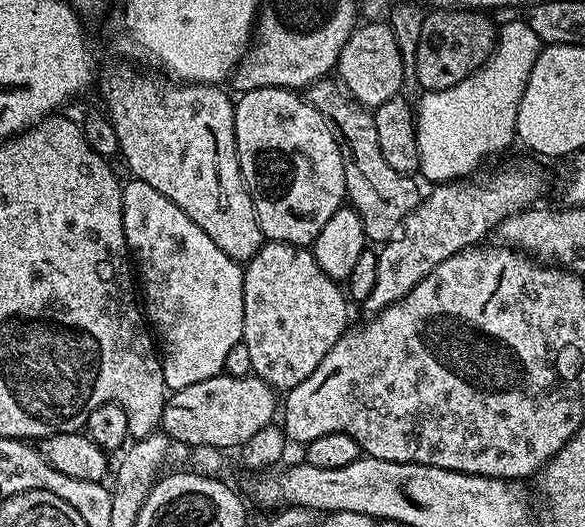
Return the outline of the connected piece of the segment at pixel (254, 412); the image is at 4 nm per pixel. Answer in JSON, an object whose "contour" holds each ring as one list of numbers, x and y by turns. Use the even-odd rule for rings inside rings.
{"contour":[[223,372,208,380,200,380,200,384,188,384,188,388,175,390,167,397,160,430,170,438,171,443,183,442,186,448,214,446,216,449,226,452,229,451,229,446,241,448,245,442,252,440,252,436,256,436,256,432,260,432,260,428,271,425,275,421,276,391,267,382,255,378,249,373,246,373,247,375,230,373]]}

